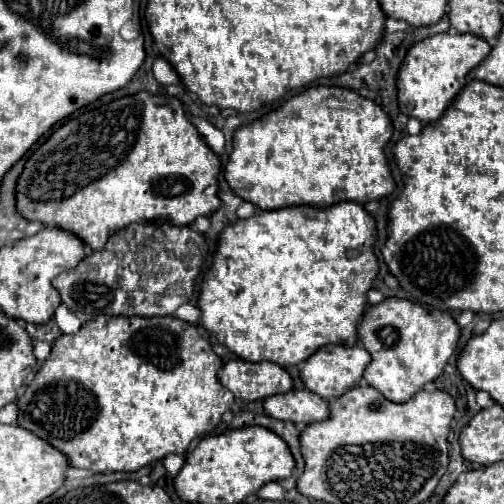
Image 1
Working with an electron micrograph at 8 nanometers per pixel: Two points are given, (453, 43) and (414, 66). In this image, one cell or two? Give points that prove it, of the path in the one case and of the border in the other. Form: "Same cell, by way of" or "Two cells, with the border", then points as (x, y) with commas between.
Same cell, by way of (444, 44), (446, 67), (431, 83), (412, 68)

